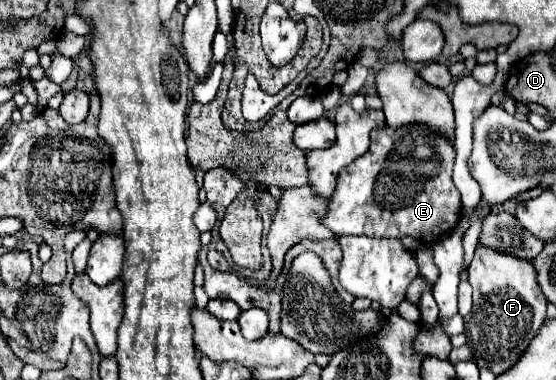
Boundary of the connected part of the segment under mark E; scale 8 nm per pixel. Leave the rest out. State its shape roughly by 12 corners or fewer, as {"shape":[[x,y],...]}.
{"shape":[[427,125],[371,131],[337,177],[337,237],[431,245],[461,219],[455,147]]}

